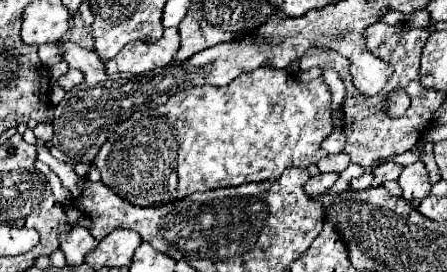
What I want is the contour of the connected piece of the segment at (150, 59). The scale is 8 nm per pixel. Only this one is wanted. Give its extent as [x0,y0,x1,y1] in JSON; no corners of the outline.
[105,27,179,75]

